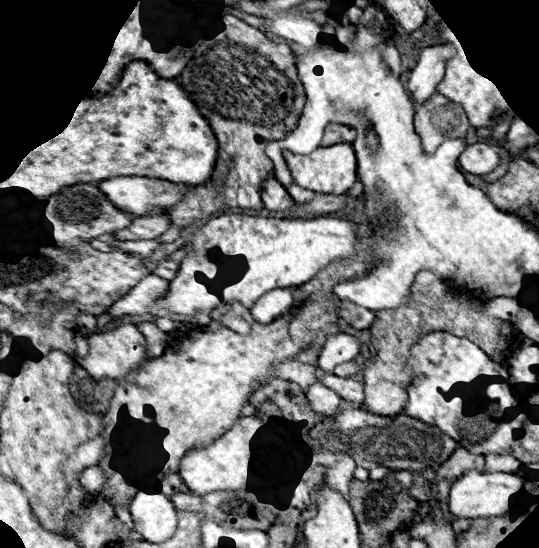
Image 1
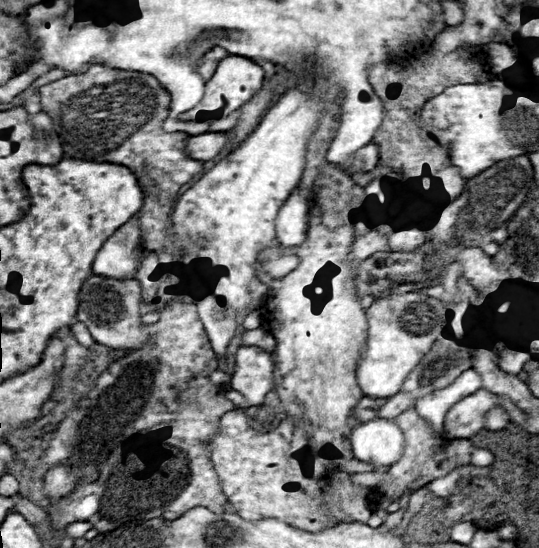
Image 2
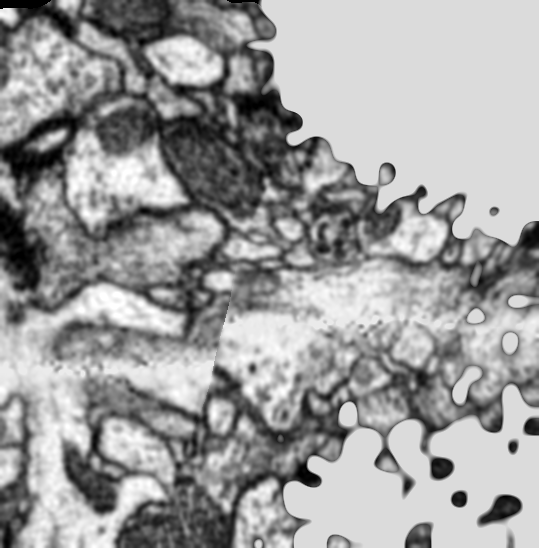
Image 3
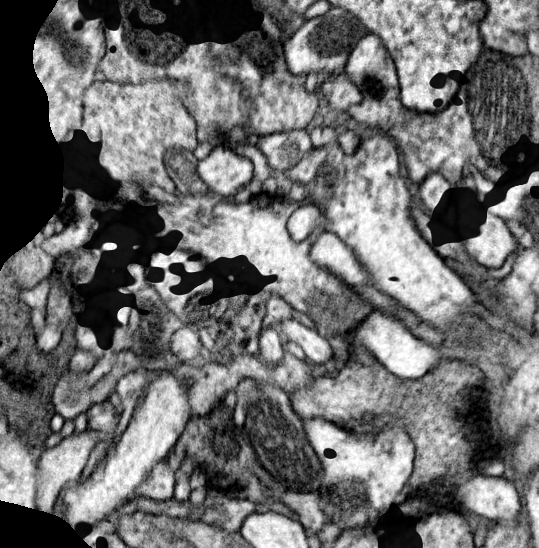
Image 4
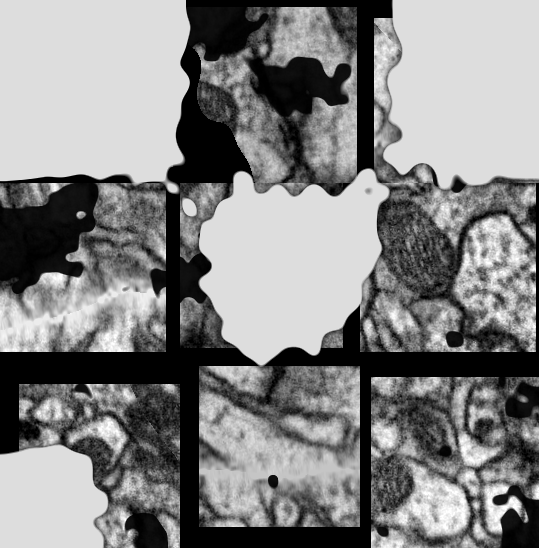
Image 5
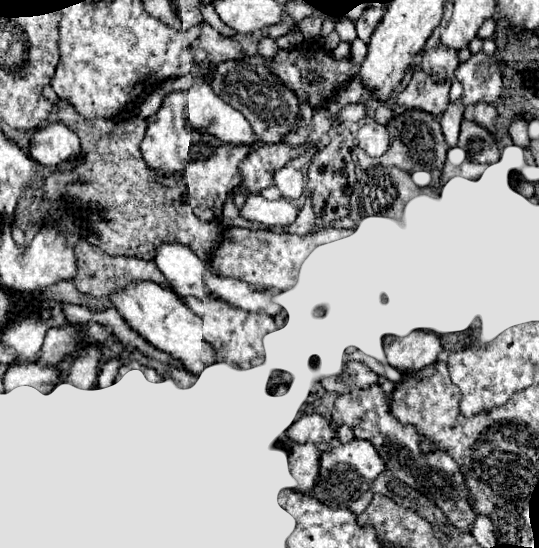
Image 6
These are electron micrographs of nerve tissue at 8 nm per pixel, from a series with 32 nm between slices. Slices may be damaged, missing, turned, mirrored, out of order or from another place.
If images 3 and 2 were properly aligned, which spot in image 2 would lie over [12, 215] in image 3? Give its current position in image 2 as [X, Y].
[441, 36]

